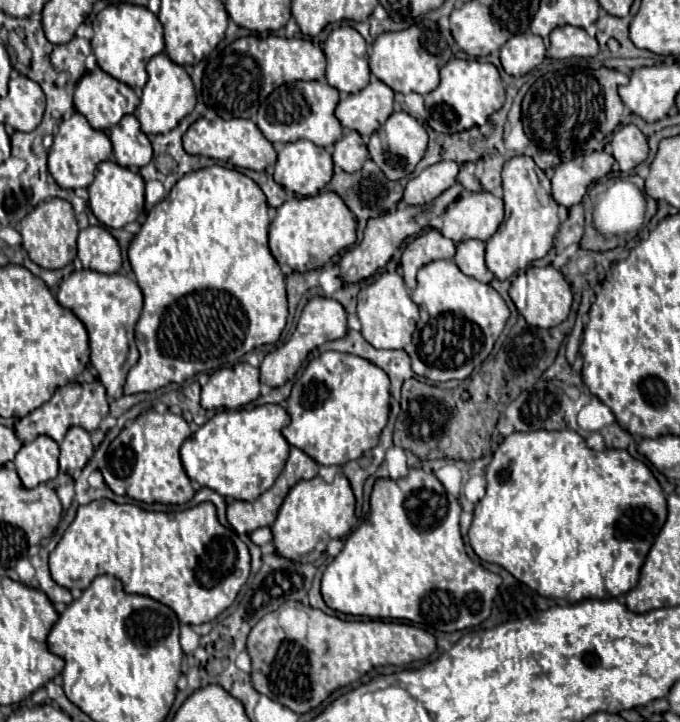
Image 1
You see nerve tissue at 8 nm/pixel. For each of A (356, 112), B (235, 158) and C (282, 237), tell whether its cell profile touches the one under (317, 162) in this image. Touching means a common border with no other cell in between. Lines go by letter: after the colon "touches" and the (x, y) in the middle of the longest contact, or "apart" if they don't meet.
A: apart
B: touches (276, 159)
C: touches (308, 195)

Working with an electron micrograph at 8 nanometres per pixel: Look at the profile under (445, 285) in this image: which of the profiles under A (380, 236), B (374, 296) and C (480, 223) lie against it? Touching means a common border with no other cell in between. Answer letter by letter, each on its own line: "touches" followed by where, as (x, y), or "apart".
A: apart
B: touches (418, 316)
C: apart

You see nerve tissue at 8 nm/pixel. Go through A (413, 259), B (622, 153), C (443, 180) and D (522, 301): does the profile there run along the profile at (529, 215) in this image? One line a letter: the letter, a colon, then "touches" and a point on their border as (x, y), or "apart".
A: apart
B: apart
C: apart
D: touches (519, 271)

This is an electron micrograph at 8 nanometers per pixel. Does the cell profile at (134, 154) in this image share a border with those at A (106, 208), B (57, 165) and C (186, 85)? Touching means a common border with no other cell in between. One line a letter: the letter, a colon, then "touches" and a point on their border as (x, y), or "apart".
A: touches (124, 166)
B: touches (111, 144)
C: touches (140, 125)

